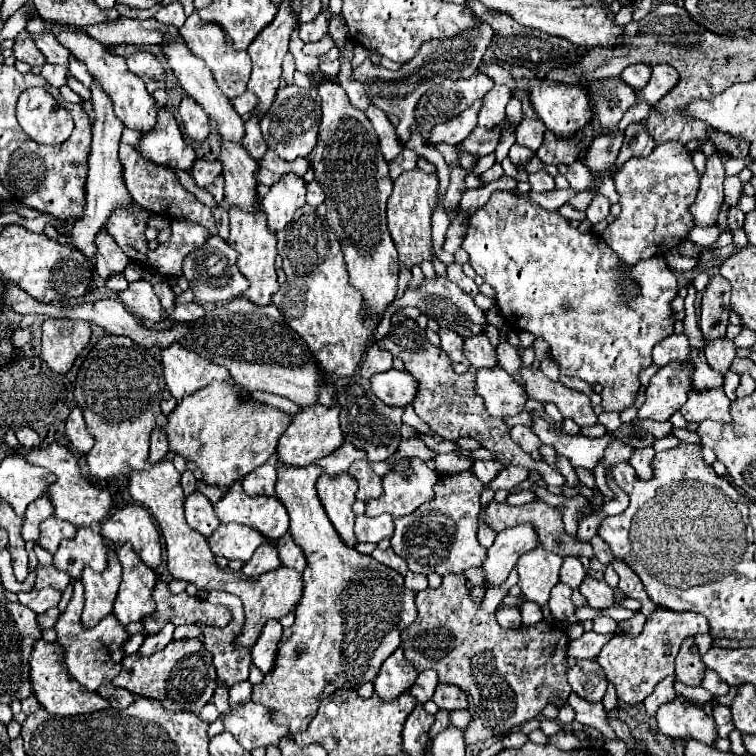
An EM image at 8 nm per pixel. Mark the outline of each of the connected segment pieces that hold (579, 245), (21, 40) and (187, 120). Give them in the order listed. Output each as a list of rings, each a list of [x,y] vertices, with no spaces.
[[[495,191],[481,209],[469,215],[469,229],[461,247],[469,253],[469,263],[477,275],[495,289],[495,301],[507,325],[529,331],[537,339],[541,337],[549,345],[561,375],[601,383],[605,411],[621,413],[635,403],[639,389],[637,375],[651,365],[653,345],[673,333],[673,311],[669,303],[677,295],[677,279],[663,255],[641,259],[631,269],[631,277],[639,283],[641,293],[631,303],[623,303],[617,289],[619,257],[599,235],[579,233],[579,229],[573,229],[557,211],[547,211],[509,191]]]
[[[21,31],[17,35],[15,45],[13,45],[13,55],[15,55],[15,59],[25,61],[29,65],[43,65],[45,63],[41,51],[35,47],[35,41],[31,39],[31,35],[27,31]]]
[[[185,97],[179,107],[179,113],[181,113],[185,135],[193,141],[205,141],[209,135],[209,117],[199,107],[199,103],[195,103],[195,99],[191,97]]]

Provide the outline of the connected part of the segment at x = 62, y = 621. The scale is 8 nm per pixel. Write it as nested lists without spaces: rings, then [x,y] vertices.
[[[77,579],[73,583],[73,596],[65,611],[59,615],[55,629],[57,629],[57,641],[65,647],[65,663],[69,673],[89,691],[95,691],[101,685],[111,683],[111,679],[121,671],[121,661],[125,659],[125,649],[123,645],[131,637],[125,627],[119,623],[113,614],[108,615],[108,619],[102,619],[97,627],[85,627],[81,623],[81,611],[85,605],[85,595],[83,583]]]

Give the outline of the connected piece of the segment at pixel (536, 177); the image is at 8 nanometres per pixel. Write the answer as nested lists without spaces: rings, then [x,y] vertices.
[[[537,171],[537,173],[529,175],[529,183],[535,193],[543,193],[543,191],[549,191],[555,187],[555,177],[549,175],[547,171]]]

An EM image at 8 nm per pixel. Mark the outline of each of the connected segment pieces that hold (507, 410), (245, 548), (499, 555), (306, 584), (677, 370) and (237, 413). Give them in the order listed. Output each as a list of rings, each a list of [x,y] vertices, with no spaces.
[[[499,365],[477,369],[475,393],[485,399],[485,407],[491,417],[517,415],[523,411],[527,401],[523,387]]]
[[[227,523],[227,525],[217,527],[215,535],[209,537],[209,543],[211,543],[211,551],[215,555],[223,555],[227,559],[249,561],[257,547],[261,547],[265,543],[273,543],[273,541],[267,539],[265,535],[259,535],[259,531],[255,531],[247,525]]]
[[[515,525],[501,531],[495,537],[495,543],[487,549],[487,559],[483,561],[485,583],[487,587],[499,587],[509,571],[515,567],[519,557],[539,545],[537,535],[533,533],[531,525]]]
[[[277,463],[277,483],[275,497],[287,507],[291,517],[289,533],[293,541],[303,549],[307,557],[307,567],[303,571],[303,595],[295,607],[293,627],[283,631],[279,641],[273,671],[265,675],[263,683],[253,687],[251,699],[269,709],[271,719],[277,725],[289,729],[289,733],[305,731],[307,723],[315,717],[315,711],[329,693],[335,689],[353,689],[367,681],[373,681],[383,659],[391,655],[401,645],[401,631],[407,629],[417,619],[415,593],[403,585],[403,575],[391,567],[375,561],[371,555],[359,553],[355,547],[343,543],[335,527],[327,519],[323,505],[317,497],[315,481],[321,475],[321,467],[291,467]]]
[[[671,361],[663,365],[649,381],[647,399],[639,407],[637,417],[653,421],[669,421],[669,417],[687,401],[691,387],[691,361]]]
[[[211,383],[205,389],[199,389],[191,395],[185,395],[177,407],[167,415],[167,423],[161,427],[161,431],[167,435],[169,449],[187,461],[193,461],[197,469],[203,471],[203,483],[215,485],[215,487],[229,487],[233,481],[243,479],[249,471],[263,465],[277,449],[279,435],[287,429],[289,417],[287,413],[269,407],[269,405],[257,405],[257,403],[241,403],[235,395],[233,387],[227,383]]]

